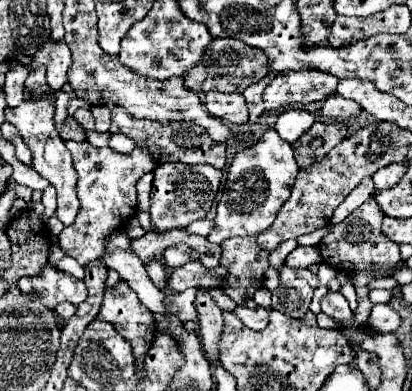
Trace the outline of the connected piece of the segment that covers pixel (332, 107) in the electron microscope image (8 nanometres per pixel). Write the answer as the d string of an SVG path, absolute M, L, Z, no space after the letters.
M337 95L325 99L323 107L319 109L319 115L329 117L331 121L347 121L349 117L357 117L359 113L361 113L361 105L357 105L357 101Z

